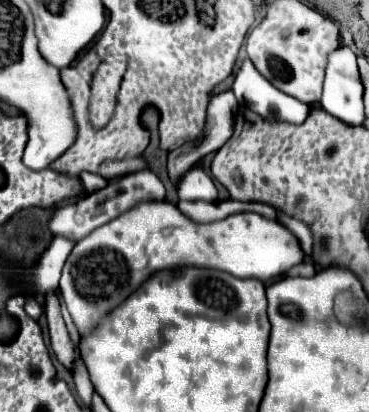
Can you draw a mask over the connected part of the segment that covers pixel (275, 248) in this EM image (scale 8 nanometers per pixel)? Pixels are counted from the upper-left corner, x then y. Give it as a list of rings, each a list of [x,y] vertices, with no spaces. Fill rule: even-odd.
[[[149,200],[79,240],[65,262],[59,290],[79,334],[85,336],[159,270],[211,268],[235,274],[235,278],[271,282],[291,266],[301,264],[303,258],[305,252],[295,234],[277,220],[241,212],[217,222],[197,224],[167,200]]]

